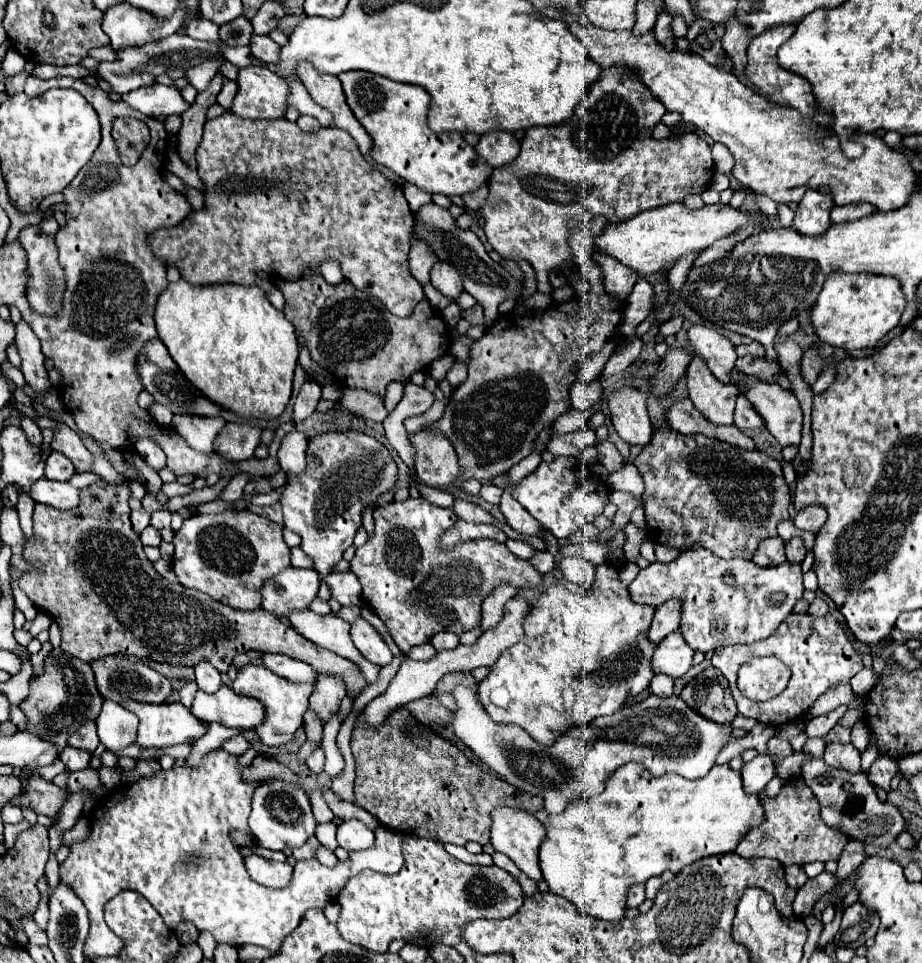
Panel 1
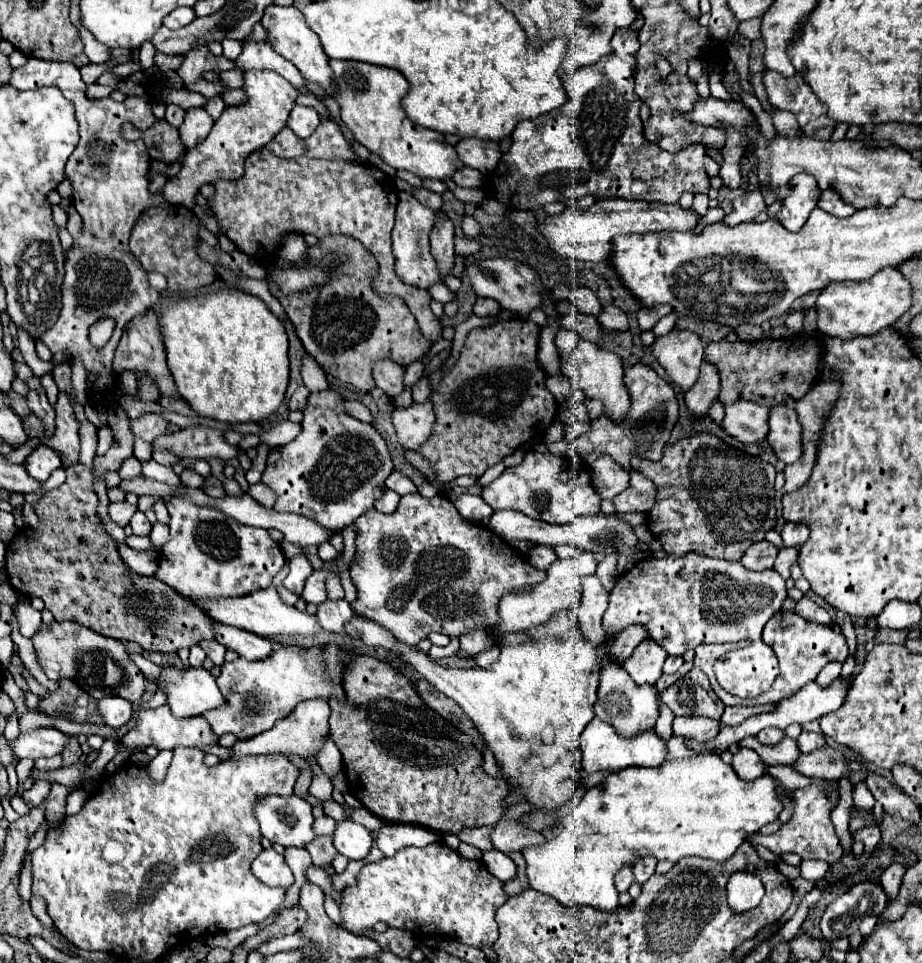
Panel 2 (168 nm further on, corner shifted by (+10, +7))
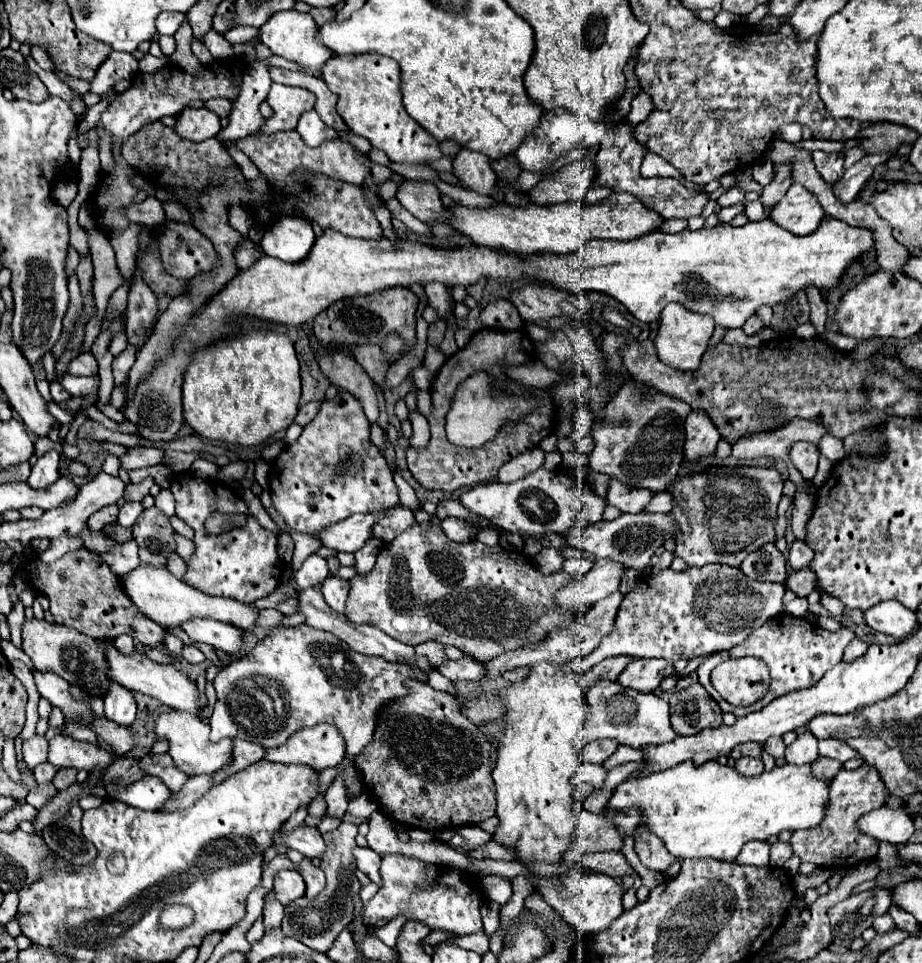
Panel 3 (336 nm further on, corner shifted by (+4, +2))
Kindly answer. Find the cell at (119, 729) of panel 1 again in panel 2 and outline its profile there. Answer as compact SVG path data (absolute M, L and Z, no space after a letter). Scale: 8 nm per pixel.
M101 698L97 702L97 710L103 716L105 724L111 728L125 726L133 716L131 704L125 698Z

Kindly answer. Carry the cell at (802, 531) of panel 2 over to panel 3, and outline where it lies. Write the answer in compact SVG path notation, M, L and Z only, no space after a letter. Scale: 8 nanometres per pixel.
M793 541L789 547L789 565L795 571L799 571L807 569L811 561L813 561L813 551L809 549L809 545L805 541Z

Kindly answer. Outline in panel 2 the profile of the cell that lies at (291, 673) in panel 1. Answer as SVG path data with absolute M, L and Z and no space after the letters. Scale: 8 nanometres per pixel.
M215 624L215 636L217 636L219 644L235 650L239 656L243 656L247 660L265 660L273 652L273 646L267 638L261 638L243 628Z

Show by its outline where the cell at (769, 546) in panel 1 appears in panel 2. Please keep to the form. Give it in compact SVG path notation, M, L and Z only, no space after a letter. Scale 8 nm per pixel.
M761 540L761 542L755 542L755 546L749 546L741 562L749 570L769 570L773 568L775 558L777 558L777 548L771 542Z

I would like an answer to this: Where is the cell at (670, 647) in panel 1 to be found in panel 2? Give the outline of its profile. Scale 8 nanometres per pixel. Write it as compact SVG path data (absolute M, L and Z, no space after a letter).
M651 638L643 640L631 658L623 662L623 668L637 684L651 684L655 686L657 680L663 676L663 664L667 660L667 652Z

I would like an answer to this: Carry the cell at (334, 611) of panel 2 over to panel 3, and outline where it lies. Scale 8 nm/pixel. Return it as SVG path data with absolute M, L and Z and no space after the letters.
M329 577L329 579L325 579L321 589L323 589L327 605L331 609L343 613L345 611L345 599L349 595L349 581L345 581L341 577Z

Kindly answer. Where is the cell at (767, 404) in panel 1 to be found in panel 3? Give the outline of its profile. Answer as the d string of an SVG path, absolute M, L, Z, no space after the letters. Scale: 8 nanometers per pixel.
M797 443L791 451L791 459L797 467L797 471L803 475L805 481L813 481L817 473L817 461L819 461L819 449L809 447L809 443Z

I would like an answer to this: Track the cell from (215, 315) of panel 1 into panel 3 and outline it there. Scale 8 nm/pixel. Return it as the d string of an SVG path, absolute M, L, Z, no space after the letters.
M245 331L233 339L219 341L195 353L183 381L183 415L189 427L205 439L253 447L265 443L277 431L283 431L293 423L299 407L299 397L299 361L291 339L275 331Z

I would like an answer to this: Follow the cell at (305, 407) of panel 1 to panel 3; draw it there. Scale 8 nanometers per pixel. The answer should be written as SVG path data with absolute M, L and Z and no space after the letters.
M311 401L311 403L301 405L301 407L299 407L299 413L297 413L297 417L295 417L295 423L299 423L299 425L309 423L309 421L317 415L319 405L321 405L321 403L317 403L317 401Z

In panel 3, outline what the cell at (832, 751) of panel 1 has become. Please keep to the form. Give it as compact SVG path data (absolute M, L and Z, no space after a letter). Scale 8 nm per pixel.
M799 731L797 739L785 749L785 759L793 765L813 763L817 757L817 739L809 735L809 731Z

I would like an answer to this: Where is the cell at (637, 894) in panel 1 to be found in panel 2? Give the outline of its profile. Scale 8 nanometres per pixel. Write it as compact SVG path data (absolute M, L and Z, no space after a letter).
M623 868L623 870L619 870L619 874L615 876L615 886L617 886L619 892L627 892L633 882L635 882L635 876L633 876L633 870L631 870L631 868Z

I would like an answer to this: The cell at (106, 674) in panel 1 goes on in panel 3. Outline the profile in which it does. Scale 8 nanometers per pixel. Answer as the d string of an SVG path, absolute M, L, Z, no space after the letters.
M25 619L23 629L21 629L23 645L21 649L29 655L33 661L33 667L37 671L53 671L67 679L73 685L81 685L87 689L93 689L95 683L101 683L101 693L109 689L109 677L105 675L105 657L103 649L97 645L93 637L81 635L79 631L73 631L71 627L57 625L57 623L47 623L45 619Z

